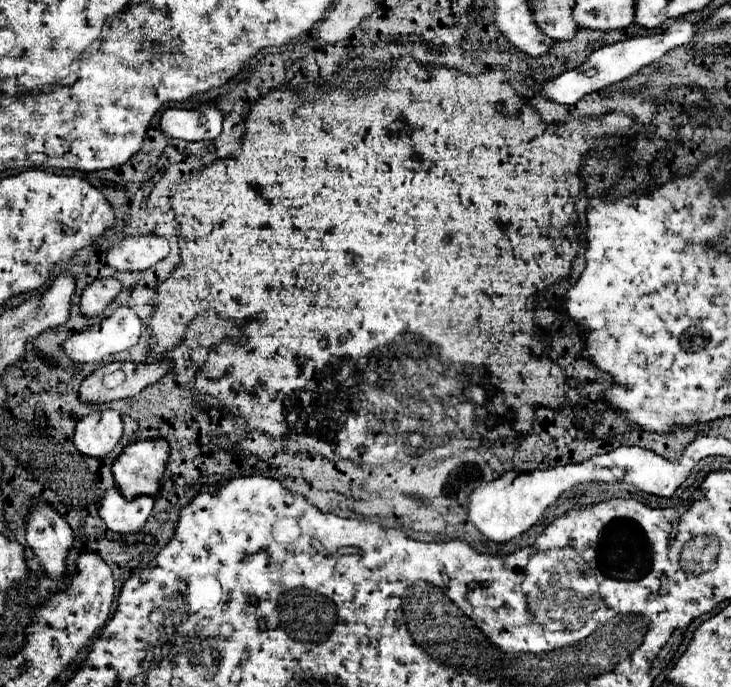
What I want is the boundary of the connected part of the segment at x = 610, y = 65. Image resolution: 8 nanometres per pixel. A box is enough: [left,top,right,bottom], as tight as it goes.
[541,20,699,104]

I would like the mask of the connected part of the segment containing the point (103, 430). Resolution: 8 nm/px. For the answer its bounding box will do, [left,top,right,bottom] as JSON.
[73,410,123,458]

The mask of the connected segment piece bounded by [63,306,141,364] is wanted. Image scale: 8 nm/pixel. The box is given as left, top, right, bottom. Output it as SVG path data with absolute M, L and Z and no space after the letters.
M115 308L107 318L95 322L93 326L87 326L83 328L83 332L75 332L73 336L69 336L63 344L65 352L75 360L75 362L99 362L115 352L123 352L123 350L129 350L137 344L139 340L139 334L141 334L141 320L139 316L131 310L131 308Z

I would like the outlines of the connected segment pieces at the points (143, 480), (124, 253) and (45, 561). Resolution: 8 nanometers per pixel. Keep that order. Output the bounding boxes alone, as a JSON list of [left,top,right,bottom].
[[113,438,169,498],[107,236,169,272],[25,504,73,580]]

